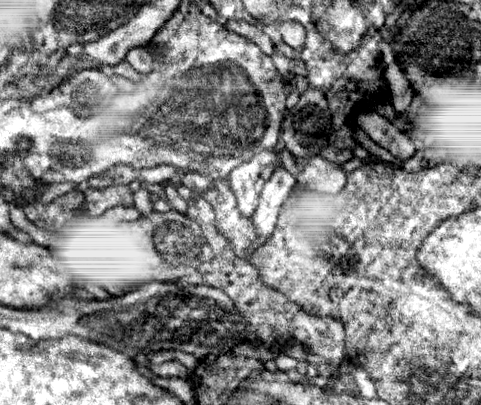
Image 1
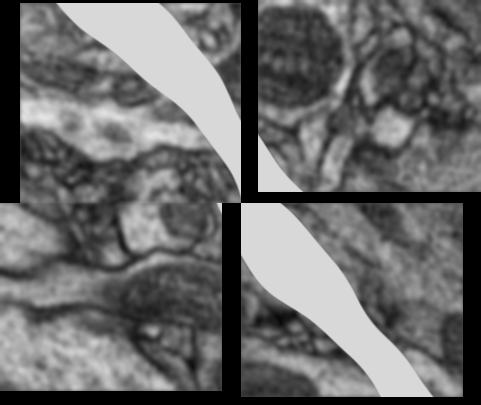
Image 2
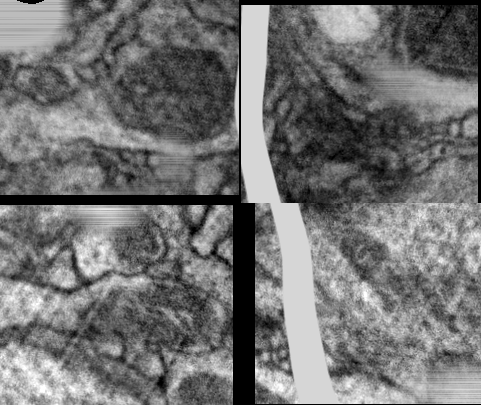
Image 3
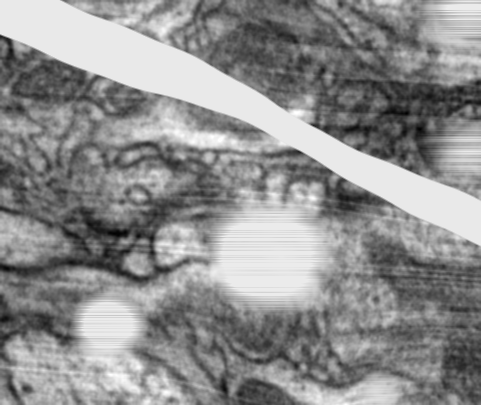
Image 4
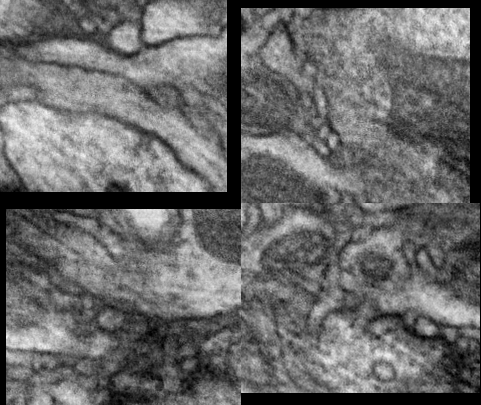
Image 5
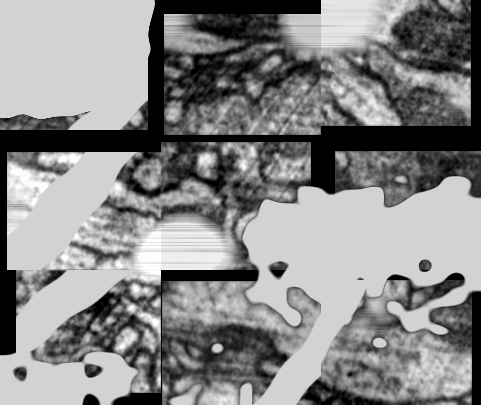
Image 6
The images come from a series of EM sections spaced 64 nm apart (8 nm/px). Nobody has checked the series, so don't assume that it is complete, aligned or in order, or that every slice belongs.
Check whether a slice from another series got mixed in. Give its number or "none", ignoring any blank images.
none

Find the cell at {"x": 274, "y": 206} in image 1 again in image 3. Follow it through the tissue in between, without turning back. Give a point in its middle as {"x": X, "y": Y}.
{"x": 217, "y": 225}

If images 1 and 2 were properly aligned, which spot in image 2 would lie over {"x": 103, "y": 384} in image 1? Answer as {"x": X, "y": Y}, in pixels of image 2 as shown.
{"x": 104, "y": 353}

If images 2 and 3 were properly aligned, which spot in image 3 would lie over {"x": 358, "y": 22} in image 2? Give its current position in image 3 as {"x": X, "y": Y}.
{"x": 277, "y": 77}

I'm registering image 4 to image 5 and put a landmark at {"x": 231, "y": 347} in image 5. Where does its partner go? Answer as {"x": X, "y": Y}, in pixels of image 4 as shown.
{"x": 473, "y": 122}

